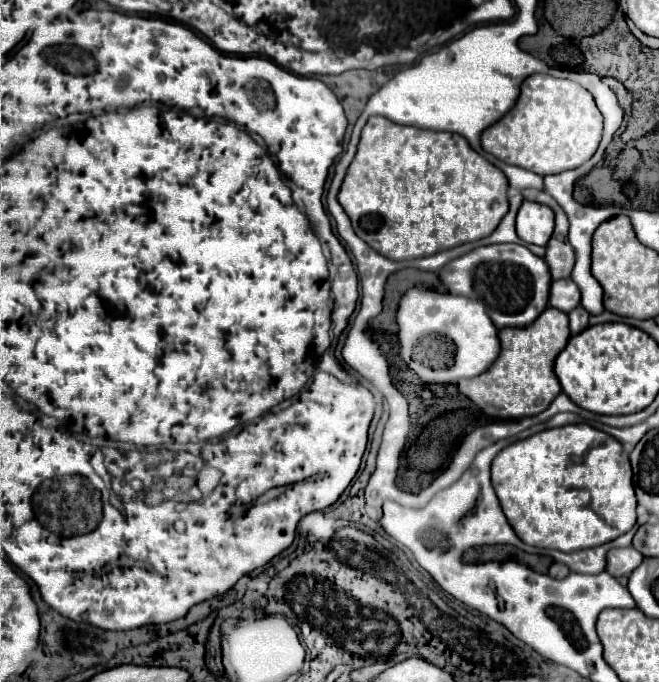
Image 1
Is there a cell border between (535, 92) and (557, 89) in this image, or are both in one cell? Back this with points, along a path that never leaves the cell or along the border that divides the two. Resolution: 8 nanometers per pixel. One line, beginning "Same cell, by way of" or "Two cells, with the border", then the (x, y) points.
Same cell, by way of (547, 95)

